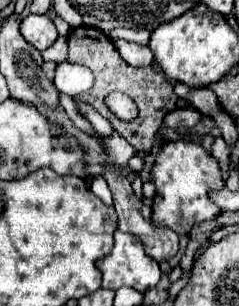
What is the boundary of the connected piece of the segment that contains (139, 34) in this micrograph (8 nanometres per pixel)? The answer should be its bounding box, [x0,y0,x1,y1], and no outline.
[108,29,150,45]

